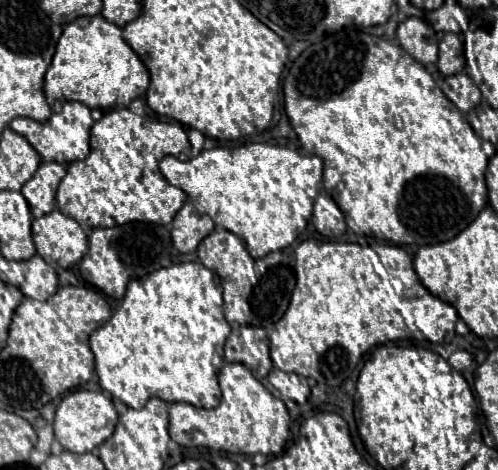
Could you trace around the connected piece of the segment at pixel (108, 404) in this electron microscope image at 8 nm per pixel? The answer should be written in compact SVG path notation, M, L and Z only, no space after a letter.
M75 390L69 392L55 414L55 438L61 442L61 446L69 452L83 454L91 452L99 444L103 444L115 430L119 420L119 414L113 406L111 398L103 391Z

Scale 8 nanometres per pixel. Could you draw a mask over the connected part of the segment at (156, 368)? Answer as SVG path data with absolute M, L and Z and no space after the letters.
M185 262L185 264L175 264L171 268L161 268L141 280L131 280L121 306L117 308L117 312L111 316L111 320L107 324L103 324L99 330L95 330L91 334L89 346L95 354L95 370L97 370L101 388L107 390L113 398L123 400L129 408L143 408L149 398L161 398L169 404L171 402L187 402L187 404L193 404L199 408L215 408L221 402L221 390L217 376L224 364L224 345L229 332L231 332L231 326L227 324L227 320L223 316L223 290L221 290L221 284L217 282L215 274L209 268L205 268L201 262Z

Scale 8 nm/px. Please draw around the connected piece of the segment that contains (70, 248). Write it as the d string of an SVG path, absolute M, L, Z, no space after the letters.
M53 210L33 220L33 242L37 254L51 266L69 268L87 252L87 236L71 218Z

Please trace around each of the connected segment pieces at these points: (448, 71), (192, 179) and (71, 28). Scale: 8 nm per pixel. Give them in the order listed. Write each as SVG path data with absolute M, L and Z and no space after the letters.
M445 34L445 38L441 40L437 68L445 76L463 72L463 68L465 68L465 52L463 52L463 44L461 44L457 34Z
M245 144L245 146L237 146L237 148L213 148L213 150L203 150L197 158L193 160L187 160L187 162L181 162L173 156L165 156L161 162L159 162L159 168L161 168L161 174L165 176L165 180L171 184L171 186L177 186L181 188L187 196L189 196L189 202L201 212L201 214L207 214L217 226L223 226L225 230L233 232L235 236L239 236L245 244L247 244L247 252L253 256L253 258L263 258L267 256L269 252L275 252L275 250L281 250L281 248L287 248L289 244L295 242L295 238L305 230L309 218L311 218L311 210L313 210L313 202L319 194L319 188L321 188L321 178L323 178L323 160L317 158L317 156L303 156L297 150L285 148L285 146L271 146L271 144Z
M101 14L97 16L83 16L73 20L65 26L53 62L45 74L45 96L57 100L77 100L89 108L111 108L111 106L127 106L135 98L143 96L149 88L149 70L141 62L141 58L133 52L133 48L123 40L121 28L107 22Z

